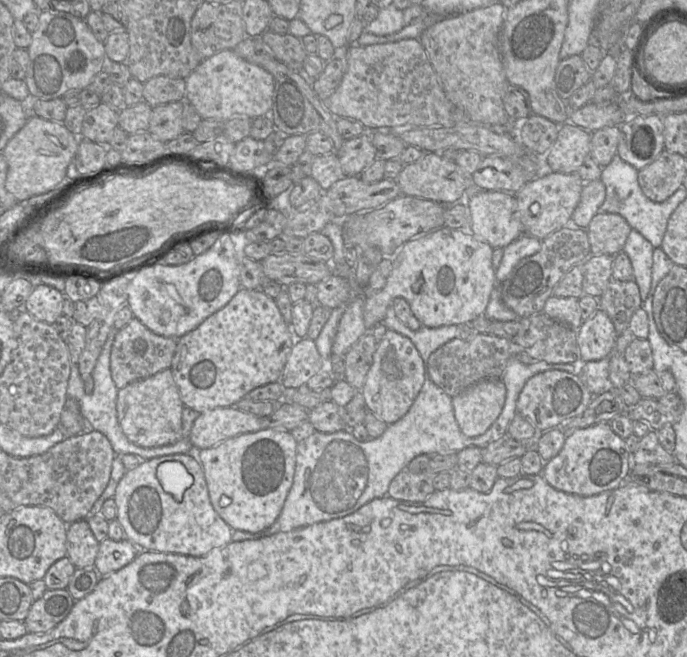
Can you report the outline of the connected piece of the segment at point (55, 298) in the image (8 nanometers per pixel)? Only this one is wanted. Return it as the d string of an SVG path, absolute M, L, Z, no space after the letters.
M37 284L24 303L23 309L37 320L53 324L63 315L64 293L47 284Z

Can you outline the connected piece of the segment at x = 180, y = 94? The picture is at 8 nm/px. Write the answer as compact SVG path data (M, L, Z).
M157 76L144 82L143 98L150 106L184 101L185 79Z

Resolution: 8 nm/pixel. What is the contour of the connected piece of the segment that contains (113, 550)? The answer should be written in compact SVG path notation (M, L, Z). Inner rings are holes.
M109 537L100 542L94 568L101 575L108 575L129 564L140 549L128 539L114 541Z

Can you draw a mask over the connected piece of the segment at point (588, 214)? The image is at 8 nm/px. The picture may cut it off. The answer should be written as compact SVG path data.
M601 180L584 182L579 203L571 217L571 225L586 229L598 213L605 197L606 187Z

